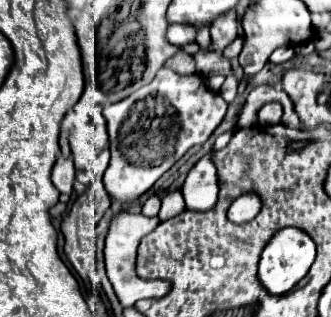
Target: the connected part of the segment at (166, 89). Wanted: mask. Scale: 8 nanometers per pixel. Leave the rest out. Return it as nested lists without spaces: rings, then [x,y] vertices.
[[[166,65],[154,81],[130,97],[104,107],[110,135],[110,165],[104,173],[108,195],[120,203],[146,193],[190,147],[202,145],[222,123],[228,103],[208,89],[200,75],[178,75]]]

